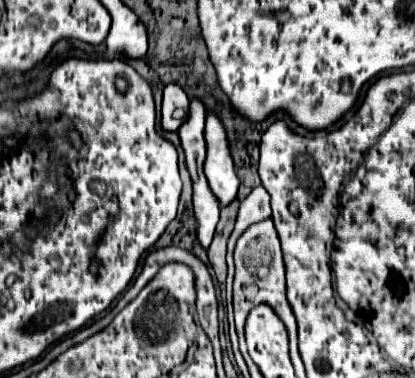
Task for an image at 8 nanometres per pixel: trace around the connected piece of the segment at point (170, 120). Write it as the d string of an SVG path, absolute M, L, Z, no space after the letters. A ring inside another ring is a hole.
M170 83L164 87L162 101L162 127L166 131L178 131L178 127L188 117L188 95L178 83Z

